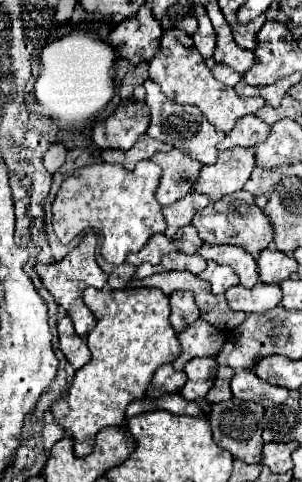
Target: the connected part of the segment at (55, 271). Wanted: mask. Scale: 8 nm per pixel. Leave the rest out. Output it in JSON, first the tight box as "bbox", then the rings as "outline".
{"bbox":[35,233,107,335],"outline":[[[89,233],[81,239],[81,243],[65,257],[61,259],[59,263],[51,263],[51,265],[35,265],[35,271],[39,275],[39,279],[43,281],[45,289],[53,295],[55,303],[61,305],[69,317],[73,319],[73,325],[75,325],[75,331],[77,335],[87,335],[93,327],[95,327],[95,317],[93,313],[87,309],[87,305],[83,303],[83,289],[85,287],[103,287],[107,283],[107,273],[97,265],[95,261],[95,245],[97,245],[97,239],[95,239],[95,233]]]}

